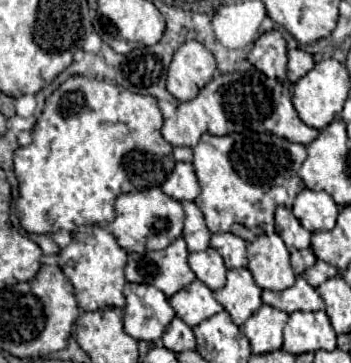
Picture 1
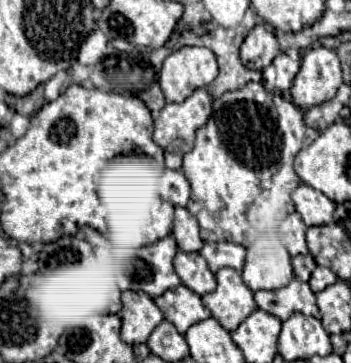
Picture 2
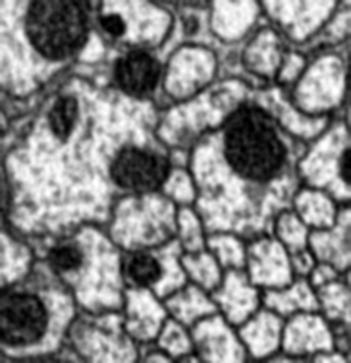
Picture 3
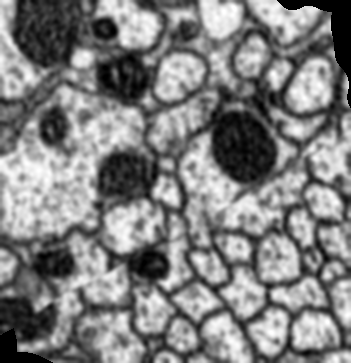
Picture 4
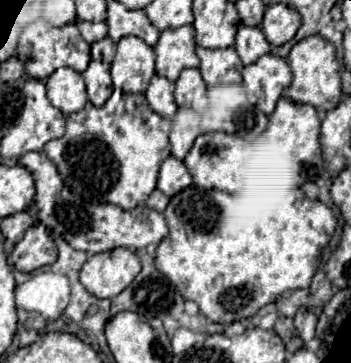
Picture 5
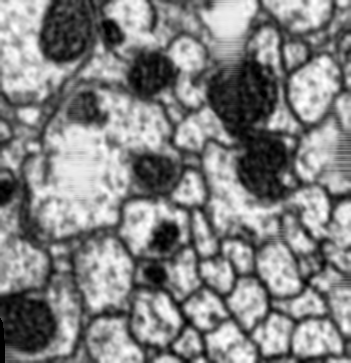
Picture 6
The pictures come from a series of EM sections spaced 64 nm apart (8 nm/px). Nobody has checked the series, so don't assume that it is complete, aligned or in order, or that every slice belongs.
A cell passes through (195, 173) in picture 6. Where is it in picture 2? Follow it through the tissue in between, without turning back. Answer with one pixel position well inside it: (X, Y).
(173, 186)

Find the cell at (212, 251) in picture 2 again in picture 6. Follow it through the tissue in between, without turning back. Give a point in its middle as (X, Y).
(242, 253)

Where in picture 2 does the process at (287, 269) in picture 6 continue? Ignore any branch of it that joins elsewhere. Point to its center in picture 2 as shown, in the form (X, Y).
(269, 267)

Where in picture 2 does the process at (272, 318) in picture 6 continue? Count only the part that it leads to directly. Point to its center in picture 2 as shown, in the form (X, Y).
(258, 336)

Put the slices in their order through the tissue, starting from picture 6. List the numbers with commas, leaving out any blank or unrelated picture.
6, 1, 5, 3, 4, 2

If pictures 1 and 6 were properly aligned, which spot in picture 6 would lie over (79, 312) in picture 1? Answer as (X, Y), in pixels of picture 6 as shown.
(86, 319)

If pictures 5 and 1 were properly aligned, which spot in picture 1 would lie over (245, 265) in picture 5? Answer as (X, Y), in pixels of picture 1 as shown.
(75, 142)

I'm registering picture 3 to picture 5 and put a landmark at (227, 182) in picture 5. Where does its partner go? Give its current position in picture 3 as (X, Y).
(130, 206)

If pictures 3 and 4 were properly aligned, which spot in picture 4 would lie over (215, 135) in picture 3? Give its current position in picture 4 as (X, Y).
(205, 140)

